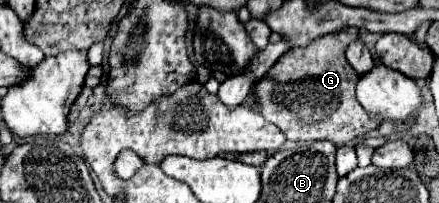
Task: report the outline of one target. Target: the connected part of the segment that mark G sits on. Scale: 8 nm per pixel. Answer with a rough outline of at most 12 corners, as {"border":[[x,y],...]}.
{"border":[[355,27],[287,51],[257,91],[289,141],[381,127],[355,99]]}

